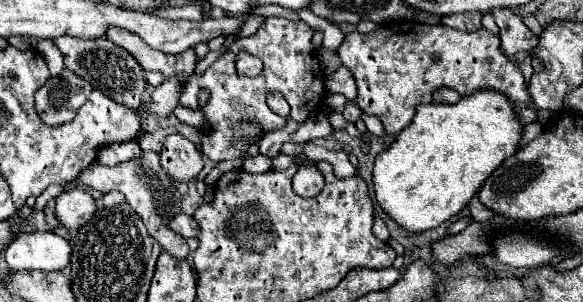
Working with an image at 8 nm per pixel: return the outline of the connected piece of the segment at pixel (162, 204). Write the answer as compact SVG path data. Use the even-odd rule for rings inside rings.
M142 152L140 158L128 160L128 162L120 162L116 166L102 166L102 164L90 164L84 172L80 172L78 184L86 184L92 186L94 190L108 194L112 190L118 190L126 196L126 202L134 208L134 212L142 218L142 222L146 224L150 236L154 236L160 246L170 254L176 256L180 260L184 260L188 256L188 244L186 240L172 232L172 228L168 228L168 220L172 220L172 214L180 212L180 204L182 204L182 194L176 190L174 180L164 172L164 168L160 168L160 158L156 152Z

